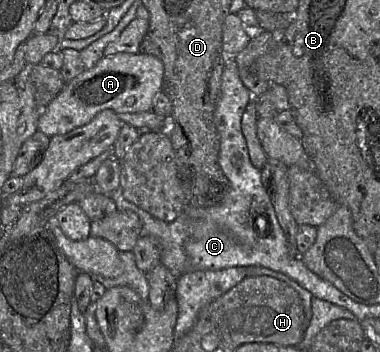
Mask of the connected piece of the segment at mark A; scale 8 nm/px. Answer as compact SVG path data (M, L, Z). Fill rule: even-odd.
M119 53L103 57L94 67L84 70L70 82L65 83L39 117L37 129L51 138L56 135L64 135L77 127L86 125L104 110L112 110L116 114L152 111L154 99L163 89L163 77L163 62L155 56L143 53Z

